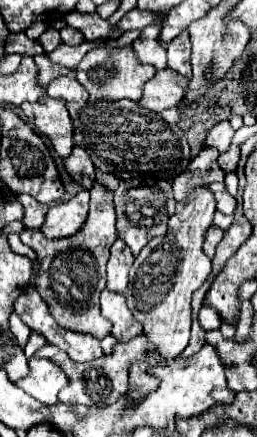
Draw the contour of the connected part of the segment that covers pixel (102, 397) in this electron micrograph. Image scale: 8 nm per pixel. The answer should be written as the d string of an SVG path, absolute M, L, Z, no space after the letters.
M139 335L137 339L131 339L129 343L117 343L113 347L111 355L103 355L103 357L91 361L91 363L73 363L67 353L59 351L51 343L41 347L35 353L35 357L51 359L67 375L69 385L59 393L59 401L63 401L63 403L83 403L83 405L91 405L91 407L105 407L105 405L111 405L115 399L119 399L127 391L129 367L131 367L131 363L143 359L147 351L155 351L155 347L151 347L151 343L145 339L145 335Z

